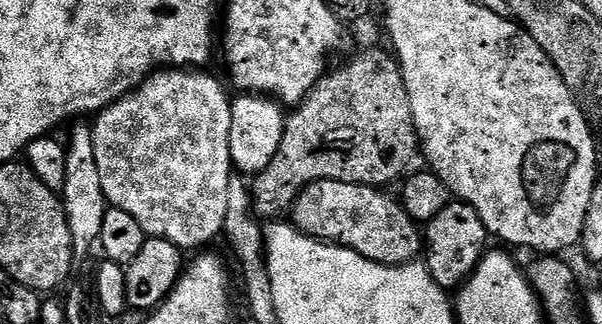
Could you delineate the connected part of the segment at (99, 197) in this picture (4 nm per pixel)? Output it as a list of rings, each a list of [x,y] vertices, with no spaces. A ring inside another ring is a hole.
[[[77,122],[71,127],[69,142],[66,141],[65,182],[59,196],[63,202],[66,221],[69,225],[70,238],[73,239],[73,250],[76,261],[83,262],[91,248],[98,243],[101,225],[108,204],[101,187],[101,176],[97,169],[96,151],[93,149],[92,125]]]

